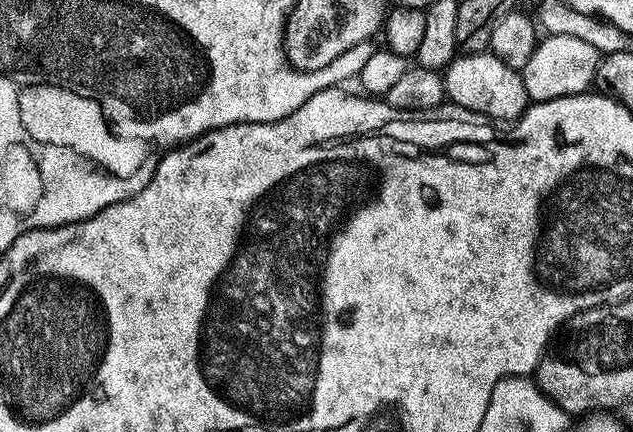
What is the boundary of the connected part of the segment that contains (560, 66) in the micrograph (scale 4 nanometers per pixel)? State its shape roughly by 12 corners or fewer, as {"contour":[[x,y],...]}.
{"contour":[[544,36],[521,71],[532,102],[584,94],[600,52]]}

